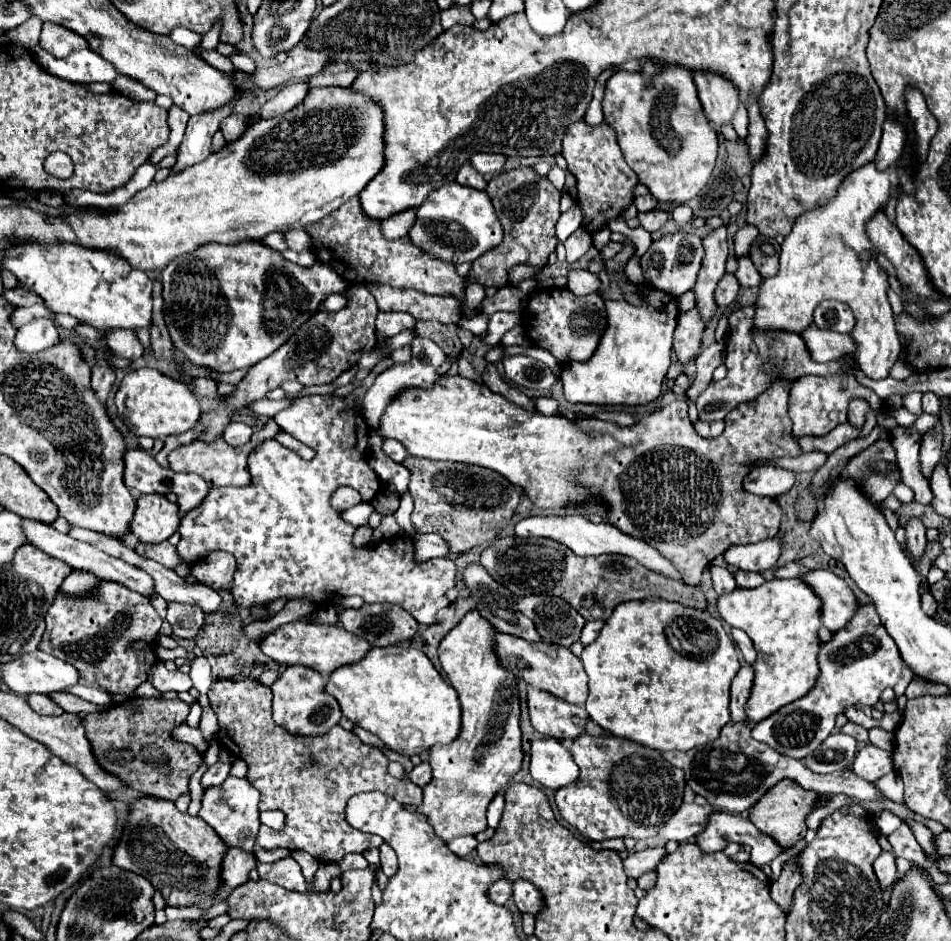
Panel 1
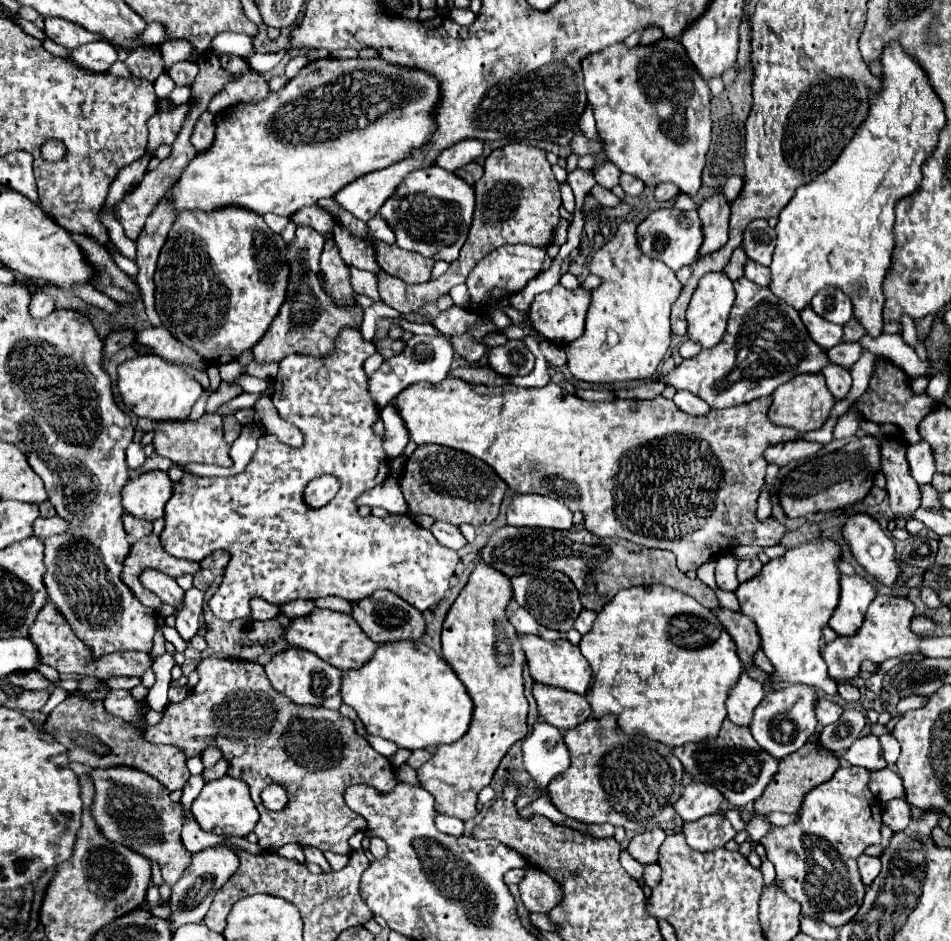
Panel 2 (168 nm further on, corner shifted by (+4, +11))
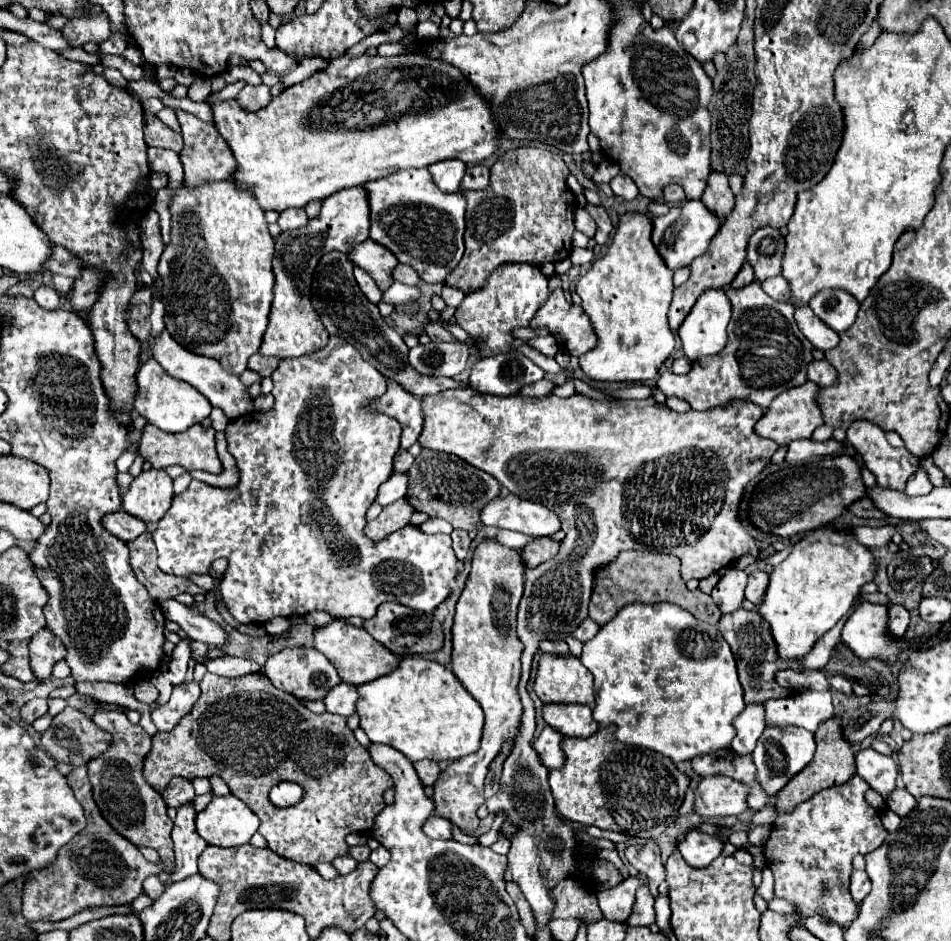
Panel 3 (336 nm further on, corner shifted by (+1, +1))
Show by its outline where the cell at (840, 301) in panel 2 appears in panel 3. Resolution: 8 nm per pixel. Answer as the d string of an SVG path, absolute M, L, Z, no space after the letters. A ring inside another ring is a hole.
M824 288L810 300L810 308L834 332L844 332L854 324L860 302L846 290Z

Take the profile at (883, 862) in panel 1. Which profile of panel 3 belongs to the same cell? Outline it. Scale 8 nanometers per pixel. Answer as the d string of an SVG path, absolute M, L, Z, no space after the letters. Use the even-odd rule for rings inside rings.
M854 870L850 876L850 894L852 898L860 904L870 892L870 882L868 882L868 874L864 870Z

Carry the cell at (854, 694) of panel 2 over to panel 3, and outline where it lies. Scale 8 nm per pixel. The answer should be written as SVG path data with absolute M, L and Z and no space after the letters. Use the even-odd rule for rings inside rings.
M828 676L828 684L832 686L832 688L836 688L838 692L842 692L842 694L846 694L846 696L852 696L852 682L850 680L846 680L844 676Z

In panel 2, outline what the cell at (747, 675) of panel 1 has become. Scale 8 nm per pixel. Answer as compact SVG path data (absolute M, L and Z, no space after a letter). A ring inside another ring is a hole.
M747 672L739 676L735 686L729 690L727 698L727 716L737 726L749 726L753 710L765 698L765 688L753 680Z

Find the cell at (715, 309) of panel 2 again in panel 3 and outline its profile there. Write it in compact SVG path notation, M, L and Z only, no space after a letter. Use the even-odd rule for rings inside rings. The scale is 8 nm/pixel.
M706 290L696 300L696 304L692 306L692 310L678 328L678 336L682 340L682 348L688 360L694 362L700 356L712 356L722 352L722 348L726 346L726 326L730 322L730 314L732 306L728 304L728 296L724 294L724 290Z

